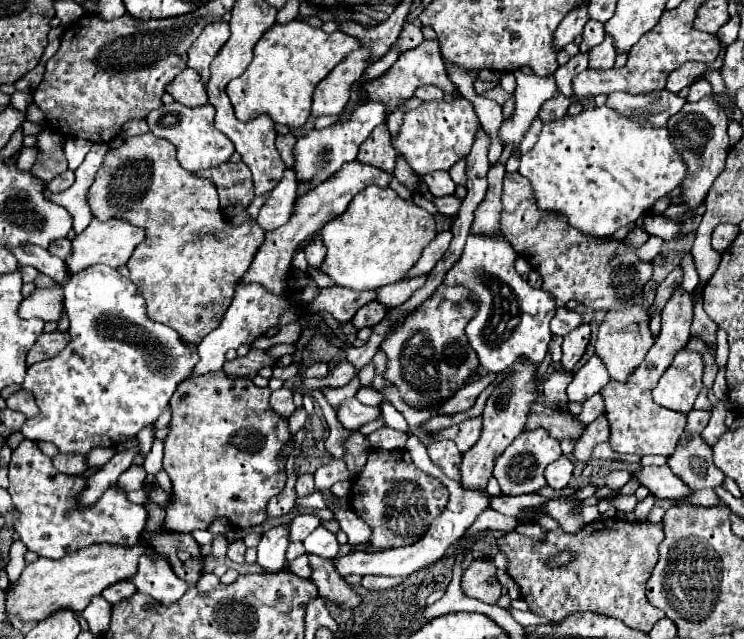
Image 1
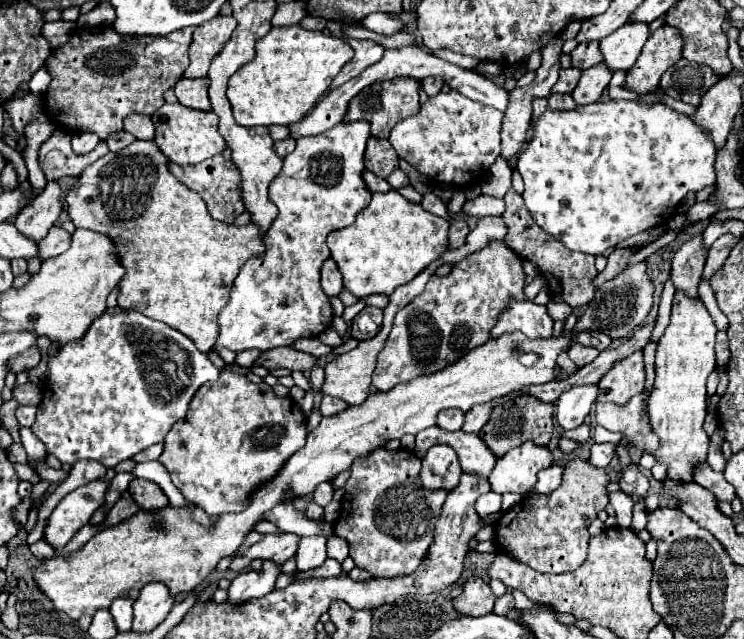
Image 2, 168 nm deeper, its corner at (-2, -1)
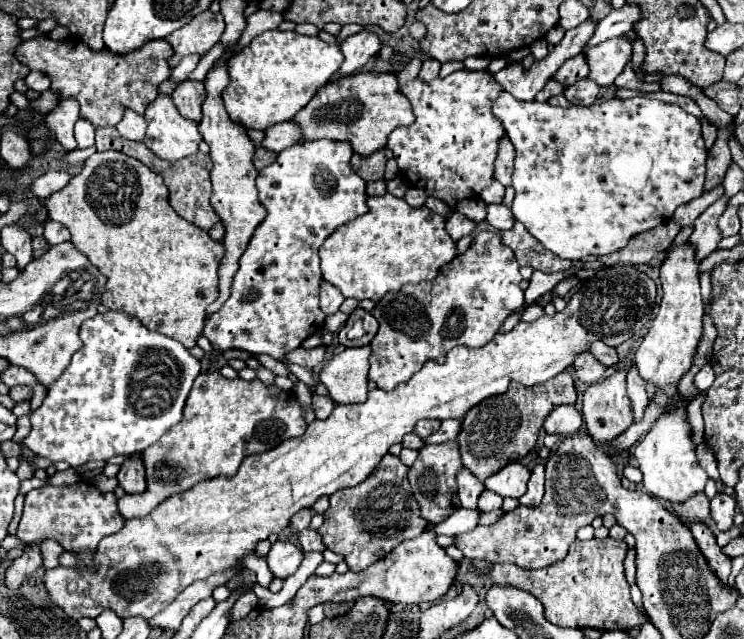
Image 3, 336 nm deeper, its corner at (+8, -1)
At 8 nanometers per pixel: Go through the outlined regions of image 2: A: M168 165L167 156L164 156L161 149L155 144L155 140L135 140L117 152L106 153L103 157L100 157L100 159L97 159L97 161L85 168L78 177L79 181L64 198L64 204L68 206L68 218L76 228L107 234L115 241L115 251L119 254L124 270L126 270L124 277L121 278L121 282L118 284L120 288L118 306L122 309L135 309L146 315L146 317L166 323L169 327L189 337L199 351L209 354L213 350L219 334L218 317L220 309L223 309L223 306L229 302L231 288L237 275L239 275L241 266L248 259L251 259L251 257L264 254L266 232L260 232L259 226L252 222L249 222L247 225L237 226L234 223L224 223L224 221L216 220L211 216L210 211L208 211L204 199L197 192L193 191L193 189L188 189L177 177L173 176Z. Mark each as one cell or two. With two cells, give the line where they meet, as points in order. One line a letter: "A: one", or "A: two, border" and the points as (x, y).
A: one

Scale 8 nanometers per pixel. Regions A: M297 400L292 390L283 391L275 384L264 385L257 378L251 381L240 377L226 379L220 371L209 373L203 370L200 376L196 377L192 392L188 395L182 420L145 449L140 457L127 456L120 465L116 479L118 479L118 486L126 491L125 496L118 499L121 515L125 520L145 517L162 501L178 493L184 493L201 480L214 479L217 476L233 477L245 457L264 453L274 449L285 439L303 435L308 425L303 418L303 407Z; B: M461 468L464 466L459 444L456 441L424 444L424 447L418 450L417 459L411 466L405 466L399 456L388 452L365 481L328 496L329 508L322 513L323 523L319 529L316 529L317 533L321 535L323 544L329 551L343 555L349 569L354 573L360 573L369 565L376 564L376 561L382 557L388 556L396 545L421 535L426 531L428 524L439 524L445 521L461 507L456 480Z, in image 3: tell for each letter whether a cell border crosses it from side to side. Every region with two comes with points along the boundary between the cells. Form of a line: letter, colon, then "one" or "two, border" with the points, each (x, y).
A: two, border (140, 455), (143, 461), (147, 485), (141, 492), (126, 493)
B: two, border (410, 466), (407, 472), (407, 483), (417, 503), (419, 514), (428, 523)

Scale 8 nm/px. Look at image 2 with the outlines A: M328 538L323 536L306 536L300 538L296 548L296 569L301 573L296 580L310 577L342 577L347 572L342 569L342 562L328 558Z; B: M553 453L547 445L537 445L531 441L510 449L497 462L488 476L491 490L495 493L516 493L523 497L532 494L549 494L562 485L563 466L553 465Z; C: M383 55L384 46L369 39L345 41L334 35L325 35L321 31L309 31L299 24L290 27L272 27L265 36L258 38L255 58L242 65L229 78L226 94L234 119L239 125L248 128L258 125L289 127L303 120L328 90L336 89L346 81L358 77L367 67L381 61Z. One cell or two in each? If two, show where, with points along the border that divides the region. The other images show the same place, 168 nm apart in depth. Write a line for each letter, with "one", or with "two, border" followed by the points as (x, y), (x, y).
A: two, border (328, 558), (318, 566), (301, 572)
B: two, border (552, 465), (547, 466), (537, 475), (535, 484), (526, 495)
C: two, border (347, 41), (353, 55), (332, 78), (328, 84), (328, 89)

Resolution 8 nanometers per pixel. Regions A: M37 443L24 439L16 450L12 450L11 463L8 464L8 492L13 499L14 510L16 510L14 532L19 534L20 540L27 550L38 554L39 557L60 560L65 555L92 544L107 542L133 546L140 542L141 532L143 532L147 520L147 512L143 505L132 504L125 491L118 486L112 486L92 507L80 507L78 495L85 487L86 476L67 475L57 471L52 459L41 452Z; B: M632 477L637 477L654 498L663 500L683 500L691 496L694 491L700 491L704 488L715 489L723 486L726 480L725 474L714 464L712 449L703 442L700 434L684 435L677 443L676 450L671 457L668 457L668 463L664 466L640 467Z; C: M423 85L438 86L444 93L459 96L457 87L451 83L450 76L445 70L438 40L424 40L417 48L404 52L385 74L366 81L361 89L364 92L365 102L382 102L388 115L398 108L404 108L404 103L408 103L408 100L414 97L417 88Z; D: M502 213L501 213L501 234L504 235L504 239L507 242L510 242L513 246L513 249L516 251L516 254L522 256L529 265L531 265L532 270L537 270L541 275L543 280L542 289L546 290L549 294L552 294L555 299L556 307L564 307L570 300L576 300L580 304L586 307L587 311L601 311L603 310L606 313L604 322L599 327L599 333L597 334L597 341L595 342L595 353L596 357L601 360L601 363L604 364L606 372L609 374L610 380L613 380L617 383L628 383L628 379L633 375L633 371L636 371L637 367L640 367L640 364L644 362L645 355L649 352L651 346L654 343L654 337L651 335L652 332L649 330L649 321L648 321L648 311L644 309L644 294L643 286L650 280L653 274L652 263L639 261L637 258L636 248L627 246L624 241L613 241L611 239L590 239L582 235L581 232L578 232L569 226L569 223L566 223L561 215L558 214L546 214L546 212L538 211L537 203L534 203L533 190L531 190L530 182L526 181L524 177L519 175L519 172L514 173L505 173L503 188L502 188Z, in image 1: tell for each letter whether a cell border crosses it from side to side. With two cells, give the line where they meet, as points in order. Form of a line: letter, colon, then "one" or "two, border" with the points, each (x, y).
A: one
B: two, border (668, 463), (670, 469), (693, 491)
C: one
D: one

